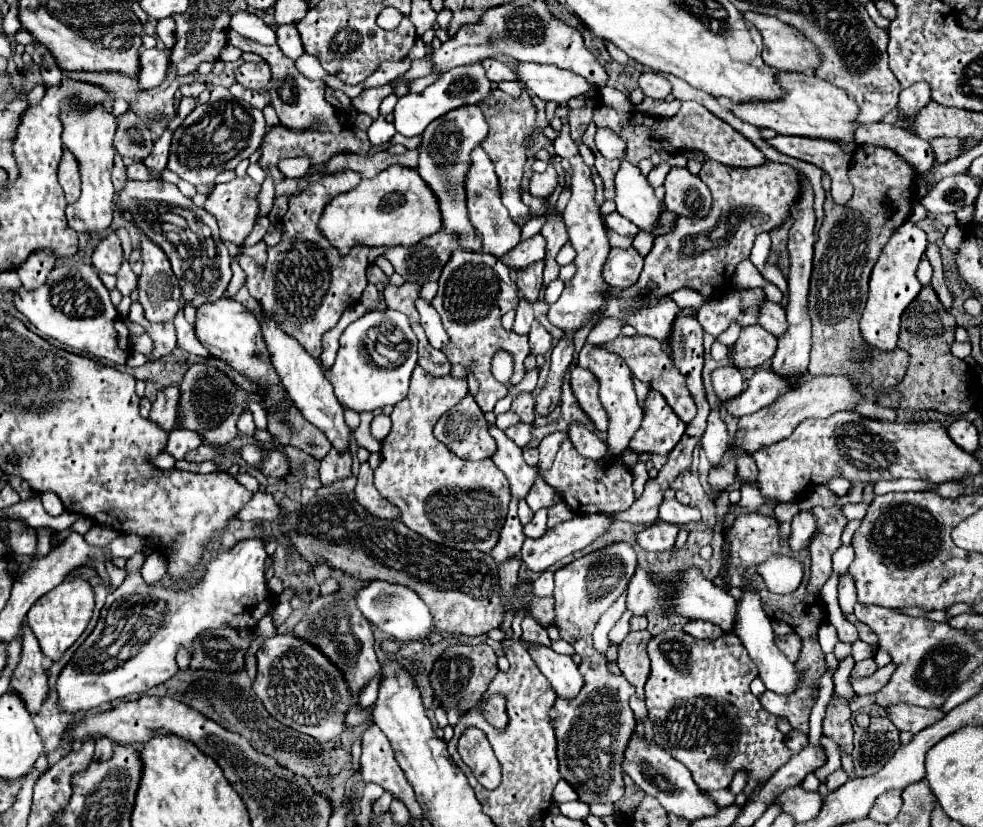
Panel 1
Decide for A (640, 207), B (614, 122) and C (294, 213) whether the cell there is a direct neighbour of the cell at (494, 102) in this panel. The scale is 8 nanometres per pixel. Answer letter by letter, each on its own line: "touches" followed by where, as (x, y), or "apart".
A: apart
B: apart
C: apart

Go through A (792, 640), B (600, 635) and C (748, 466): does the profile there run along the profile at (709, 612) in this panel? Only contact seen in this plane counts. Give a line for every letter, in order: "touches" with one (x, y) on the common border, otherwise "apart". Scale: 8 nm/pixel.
A: apart
B: touches (624, 601)
C: apart

